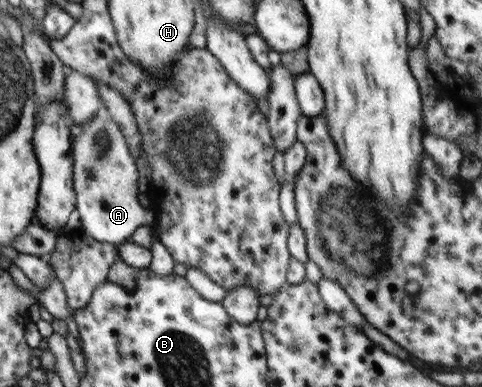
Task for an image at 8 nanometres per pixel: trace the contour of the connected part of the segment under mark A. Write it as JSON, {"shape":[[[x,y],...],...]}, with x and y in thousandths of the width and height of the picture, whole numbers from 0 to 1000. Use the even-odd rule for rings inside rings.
{"shape":[[[212,261],[212,279],[207,287],[203,287],[201,297],[195,297],[191,307],[185,313],[178,313],[178,318],[160,318],[168,323],[168,331],[164,333],[164,341],[168,333],[172,333],[172,341],[158,351],[151,344],[149,357],[149,388],[151,388],[151,411],[154,411],[154,455],[151,455],[151,478],[154,478],[154,494],[158,501],[158,548],[166,558],[166,579],[168,592],[166,599],[178,602],[183,610],[189,610],[189,615],[207,623],[210,628],[226,628],[226,630],[251,630],[276,610],[276,602],[280,594],[284,594],[290,584],[317,584],[322,579],[322,571],[326,568],[326,553],[317,543],[317,537],[299,540],[293,535],[286,519],[286,483],[284,483],[284,463],[286,463],[286,444],[284,444],[284,426],[280,424],[280,413],[276,411],[276,403],[272,403],[268,393],[268,382],[263,377],[263,370],[259,367],[259,354],[255,351],[255,344],[251,341],[251,333],[247,326],[243,326],[243,318],[230,310],[230,300],[226,300],[226,289],[222,284],[222,276],[216,271],[216,264]]]}

